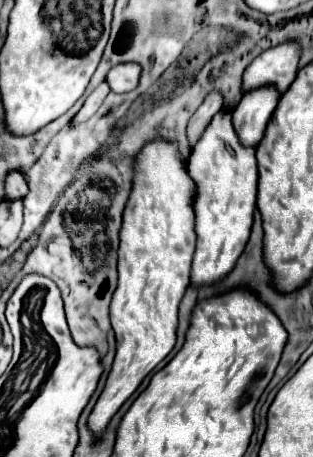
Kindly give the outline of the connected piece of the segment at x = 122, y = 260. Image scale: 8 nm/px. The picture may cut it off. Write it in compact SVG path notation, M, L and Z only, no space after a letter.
M163 141L147 143L135 159L135 185L119 233L119 281L109 307L109 319L117 341L115 359L87 421L97 441L119 407L175 345L177 307L189 287L189 263L195 243L189 199L193 199L193 183L189 183L177 147Z

